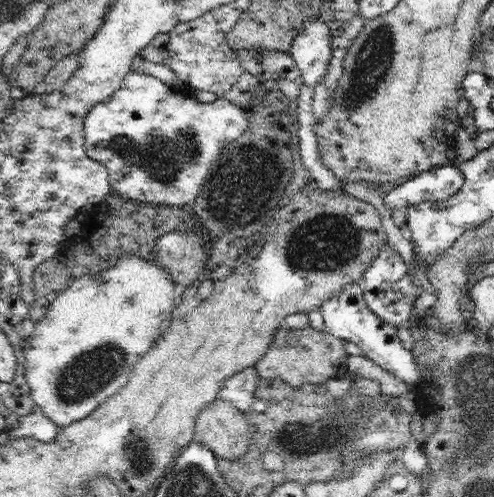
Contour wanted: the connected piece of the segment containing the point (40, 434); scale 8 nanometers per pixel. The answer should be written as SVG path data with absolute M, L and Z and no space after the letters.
M38 409L26 414L26 416L6 412L4 420L4 430L14 439L30 437L44 443L53 442L60 429L57 424L54 424Z

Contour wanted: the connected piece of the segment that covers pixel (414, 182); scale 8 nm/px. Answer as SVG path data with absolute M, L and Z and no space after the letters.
M450 163L408 177L408 181L387 188L384 208L450 198L462 188L464 176L459 164Z

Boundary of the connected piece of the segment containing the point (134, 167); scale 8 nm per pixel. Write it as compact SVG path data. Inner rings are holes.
M130 71L125 76L121 87L114 92L111 97L95 104L92 110L88 112L83 126L84 148L90 158L106 166L111 188L114 188L122 196L131 198L132 200L150 202L156 205L182 206L182 204L193 202L194 198L198 196L198 192L200 192L200 188L202 188L202 184L204 184L204 180L206 180L208 172L210 172L210 166L212 166L212 162L216 160L220 151L230 146L240 135L245 134L248 127L248 119L246 118L243 108L239 108L236 104L233 104L224 97L217 97L214 102L202 103L195 97L186 93L184 89L174 88L154 76L142 72Z

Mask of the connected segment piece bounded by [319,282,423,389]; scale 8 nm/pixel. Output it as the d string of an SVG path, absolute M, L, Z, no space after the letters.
M358 282L346 284L342 292L332 299L326 300L319 308L325 323L325 332L343 342L354 342L360 349L360 354L373 360L388 373L400 377L412 389L418 389L422 378L422 371L418 369L415 358L404 345L397 334L397 329L386 323L368 309L364 289Z

